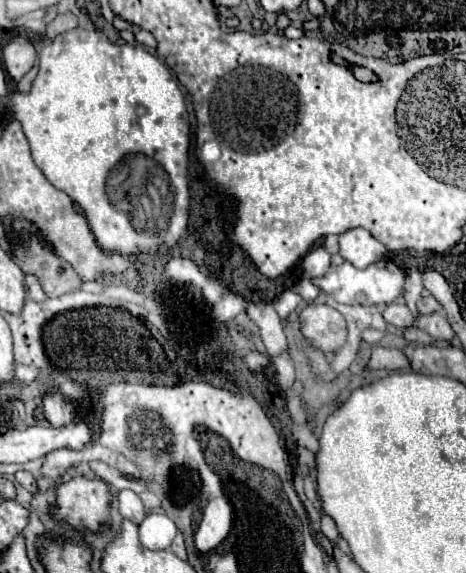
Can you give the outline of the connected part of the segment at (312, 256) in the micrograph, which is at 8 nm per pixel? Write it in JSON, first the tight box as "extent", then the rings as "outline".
{"extent":[302,247,330,277],"outline":[[[324,247],[312,249],[302,259],[302,269],[304,269],[306,277],[324,277],[330,269],[330,253]]]}

